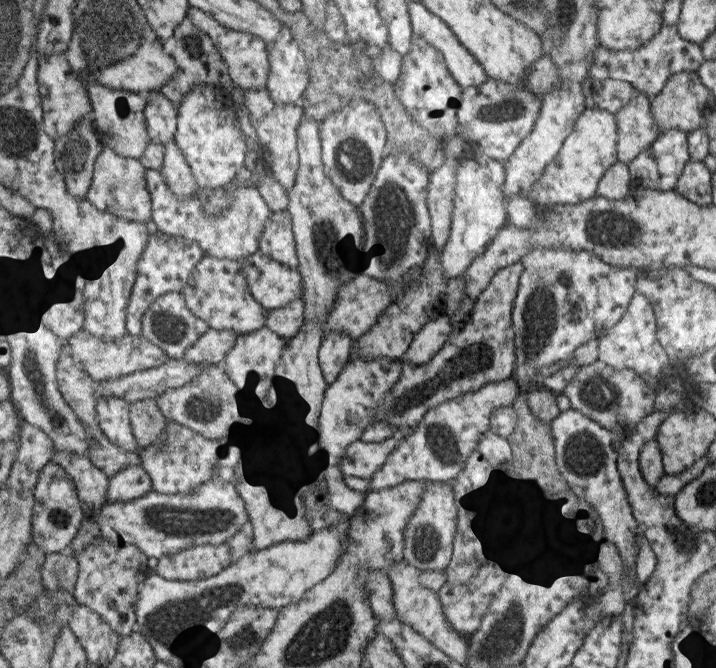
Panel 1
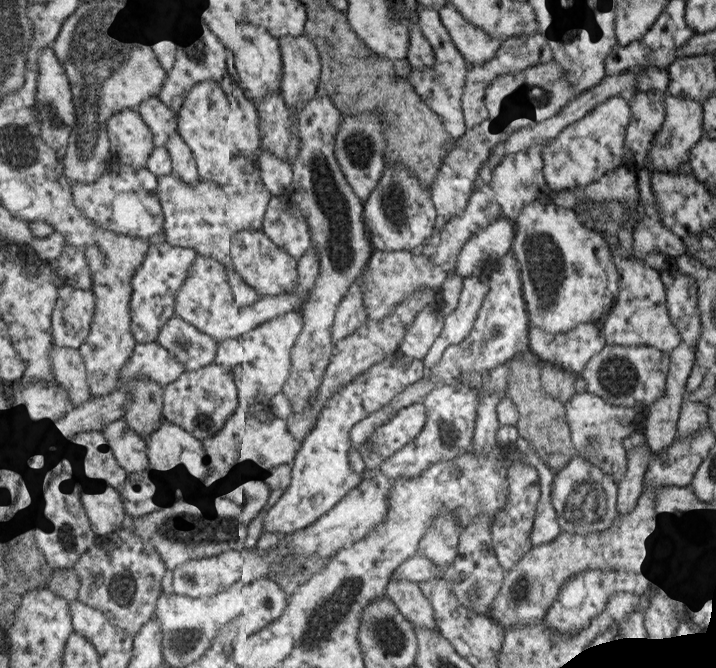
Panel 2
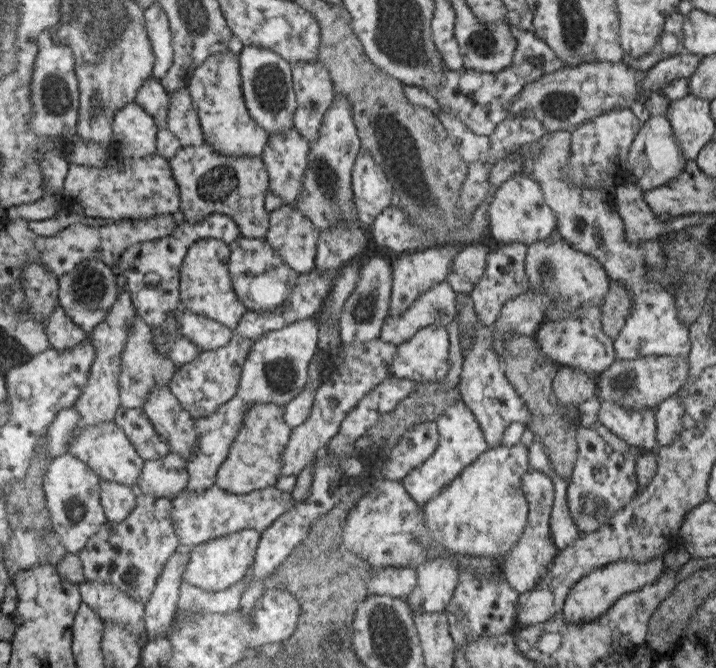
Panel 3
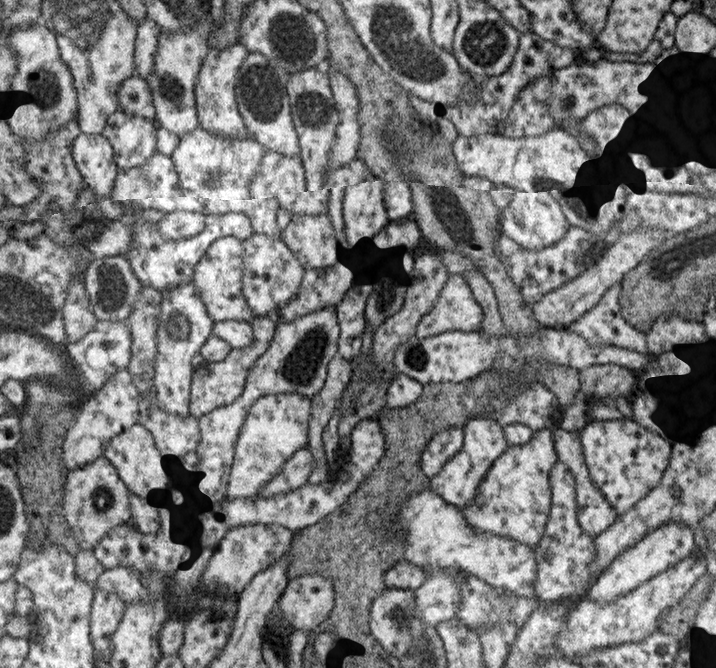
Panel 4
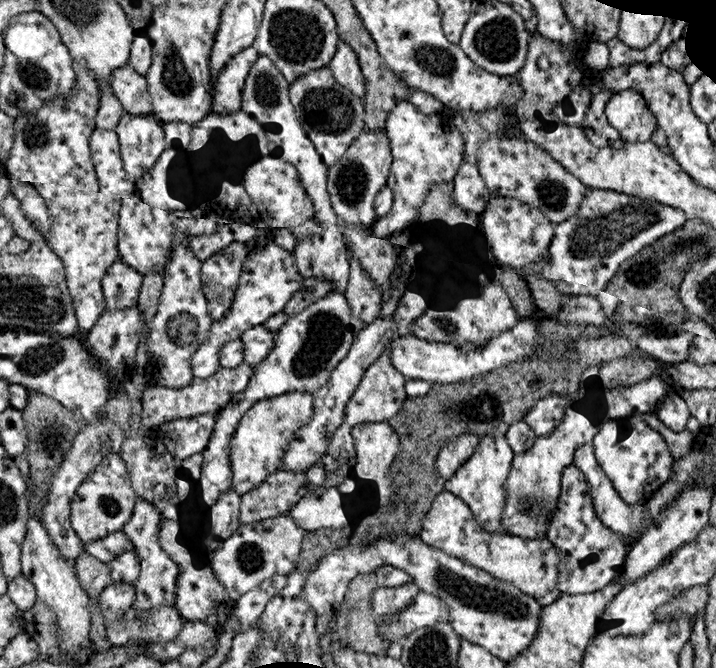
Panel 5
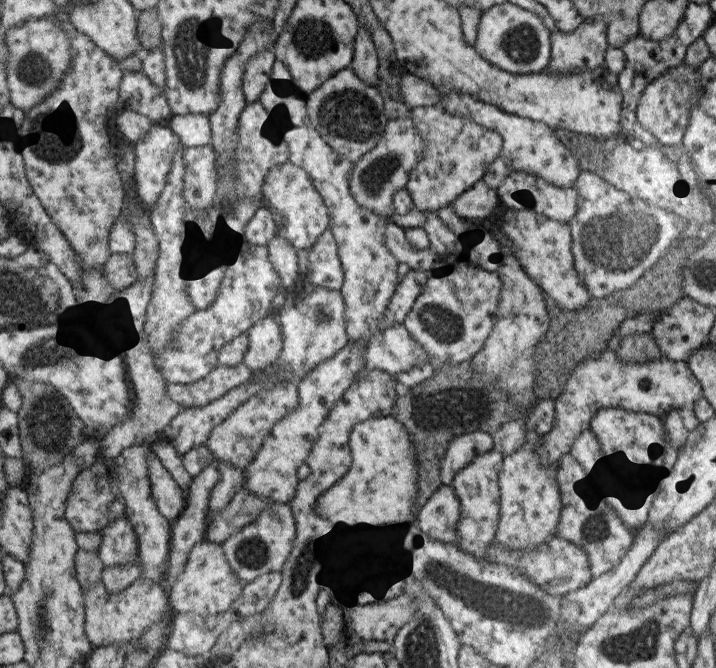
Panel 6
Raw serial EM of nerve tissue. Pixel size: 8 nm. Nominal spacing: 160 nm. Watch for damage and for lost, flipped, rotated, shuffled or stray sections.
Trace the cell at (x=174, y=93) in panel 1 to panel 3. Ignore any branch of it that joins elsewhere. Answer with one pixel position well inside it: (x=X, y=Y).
(x=200, y=31)

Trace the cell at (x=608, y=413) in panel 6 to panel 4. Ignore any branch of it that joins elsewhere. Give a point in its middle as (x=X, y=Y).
(x=625, y=462)

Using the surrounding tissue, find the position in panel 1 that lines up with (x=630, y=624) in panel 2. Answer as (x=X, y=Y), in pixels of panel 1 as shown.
(x=630, y=638)

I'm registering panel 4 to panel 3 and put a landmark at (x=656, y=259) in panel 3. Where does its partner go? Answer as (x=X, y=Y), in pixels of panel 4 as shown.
(x=667, y=258)

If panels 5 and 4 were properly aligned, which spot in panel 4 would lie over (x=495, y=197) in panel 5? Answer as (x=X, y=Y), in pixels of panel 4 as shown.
(x=517, y=199)

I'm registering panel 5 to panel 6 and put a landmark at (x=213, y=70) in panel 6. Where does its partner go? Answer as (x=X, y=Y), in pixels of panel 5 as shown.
(x=202, y=67)

